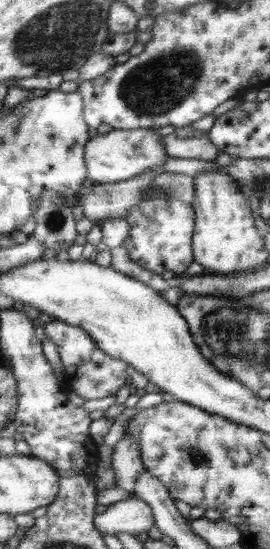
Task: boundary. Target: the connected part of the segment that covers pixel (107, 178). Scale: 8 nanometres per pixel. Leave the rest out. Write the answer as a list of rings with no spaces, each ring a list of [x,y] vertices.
[[[152,128],[134,130],[111,130],[105,135],[97,134],[85,146],[84,162],[87,177],[93,183],[117,183],[133,179],[167,163],[169,156],[163,136]]]

